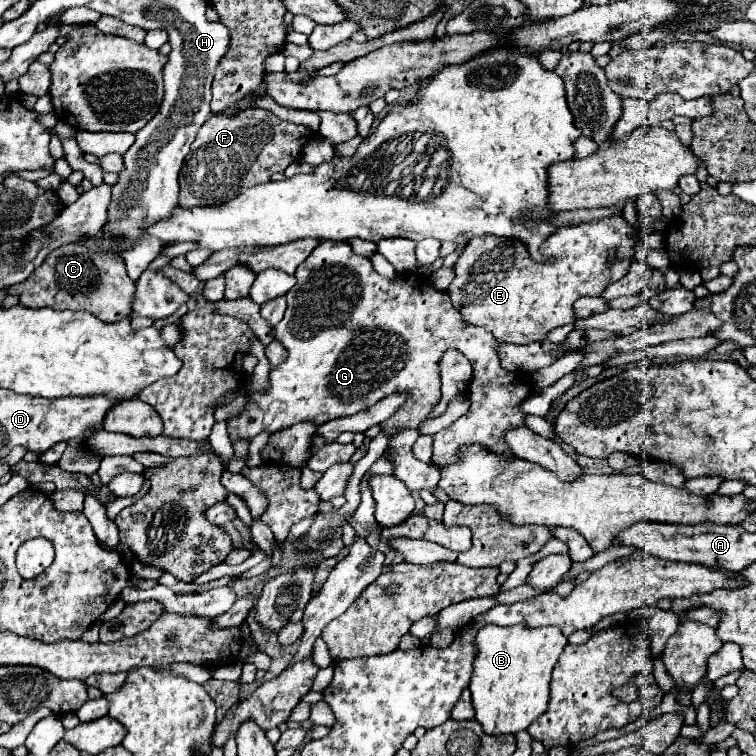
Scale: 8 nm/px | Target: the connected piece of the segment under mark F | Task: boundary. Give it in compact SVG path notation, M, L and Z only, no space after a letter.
M246 109L236 117L210 115L200 127L192 149L180 171L180 207L206 207L222 205L252 185L270 181L270 175L284 171L300 157L300 149L314 133L302 125L280 121L266 109Z

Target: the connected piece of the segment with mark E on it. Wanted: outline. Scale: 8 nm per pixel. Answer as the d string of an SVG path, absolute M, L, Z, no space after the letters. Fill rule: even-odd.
M620 215L568 225L550 237L550 245L546 243L546 251L556 251L556 259L540 265L530 259L526 245L518 239L476 237L454 263L456 277L448 293L466 323L492 331L500 343L528 345L542 341L556 327L574 323L572 305L576 299L600 295L606 285L618 281L634 259L636 241L638 229L630 227ZM608 249L616 249L618 263L608 263Z

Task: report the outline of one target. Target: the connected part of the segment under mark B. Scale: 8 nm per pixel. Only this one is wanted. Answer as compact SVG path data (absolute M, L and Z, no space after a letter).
M484 625L476 635L476 663L472 671L470 691L472 691L472 705L476 711L476 721L482 725L486 733L516 733L522 729L528 729L530 723L534 723L548 707L548 695L550 695L550 673L562 653L562 649L568 645L566 637L556 627L528 627L528 625Z

